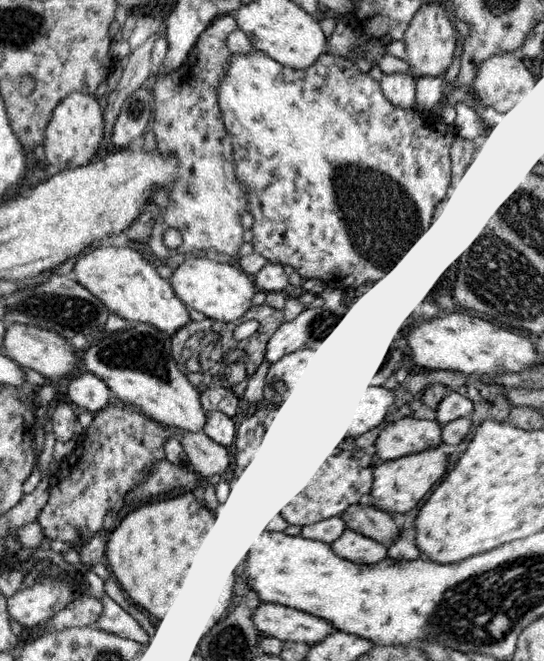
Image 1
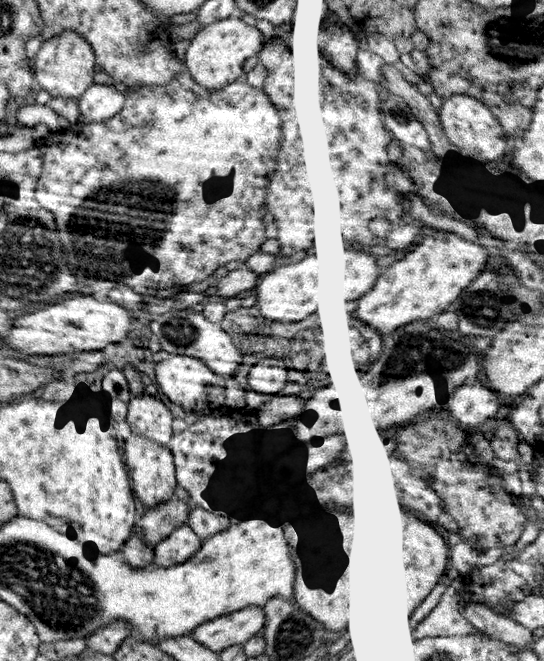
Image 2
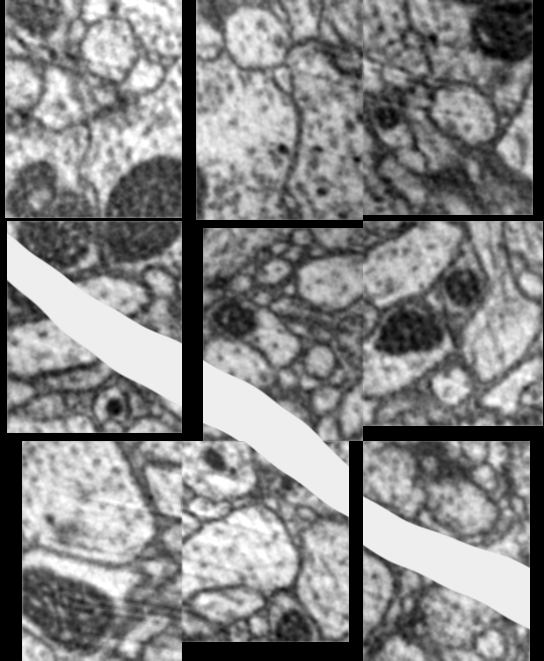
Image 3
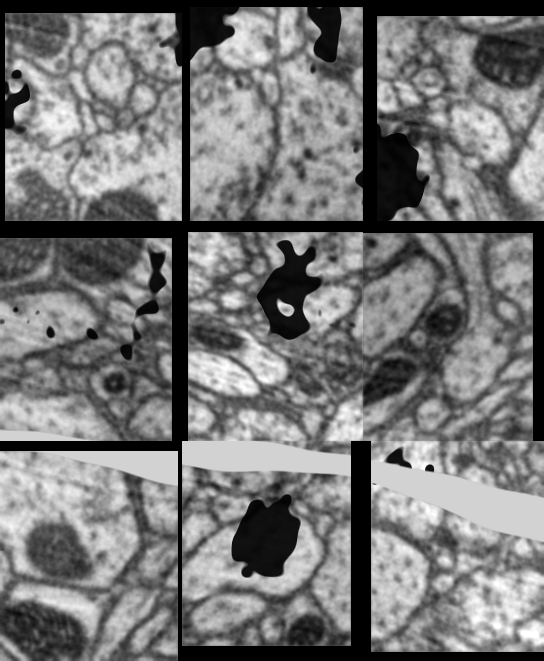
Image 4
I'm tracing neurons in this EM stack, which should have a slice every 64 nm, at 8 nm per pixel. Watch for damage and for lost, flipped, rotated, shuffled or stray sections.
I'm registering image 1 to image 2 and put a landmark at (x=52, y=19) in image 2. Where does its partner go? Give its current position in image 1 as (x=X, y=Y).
(x=444, y=4)

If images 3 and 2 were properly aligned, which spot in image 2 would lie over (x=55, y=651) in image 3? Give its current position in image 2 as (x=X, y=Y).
(x=38, y=628)

